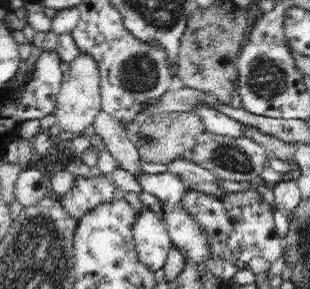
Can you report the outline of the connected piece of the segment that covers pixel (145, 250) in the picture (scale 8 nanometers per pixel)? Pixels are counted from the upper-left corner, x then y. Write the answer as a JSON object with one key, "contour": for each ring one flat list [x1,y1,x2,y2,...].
{"contour":[[142,207,137,212,132,242,140,261,152,272,164,267,172,250,169,234,160,215,149,207]]}

